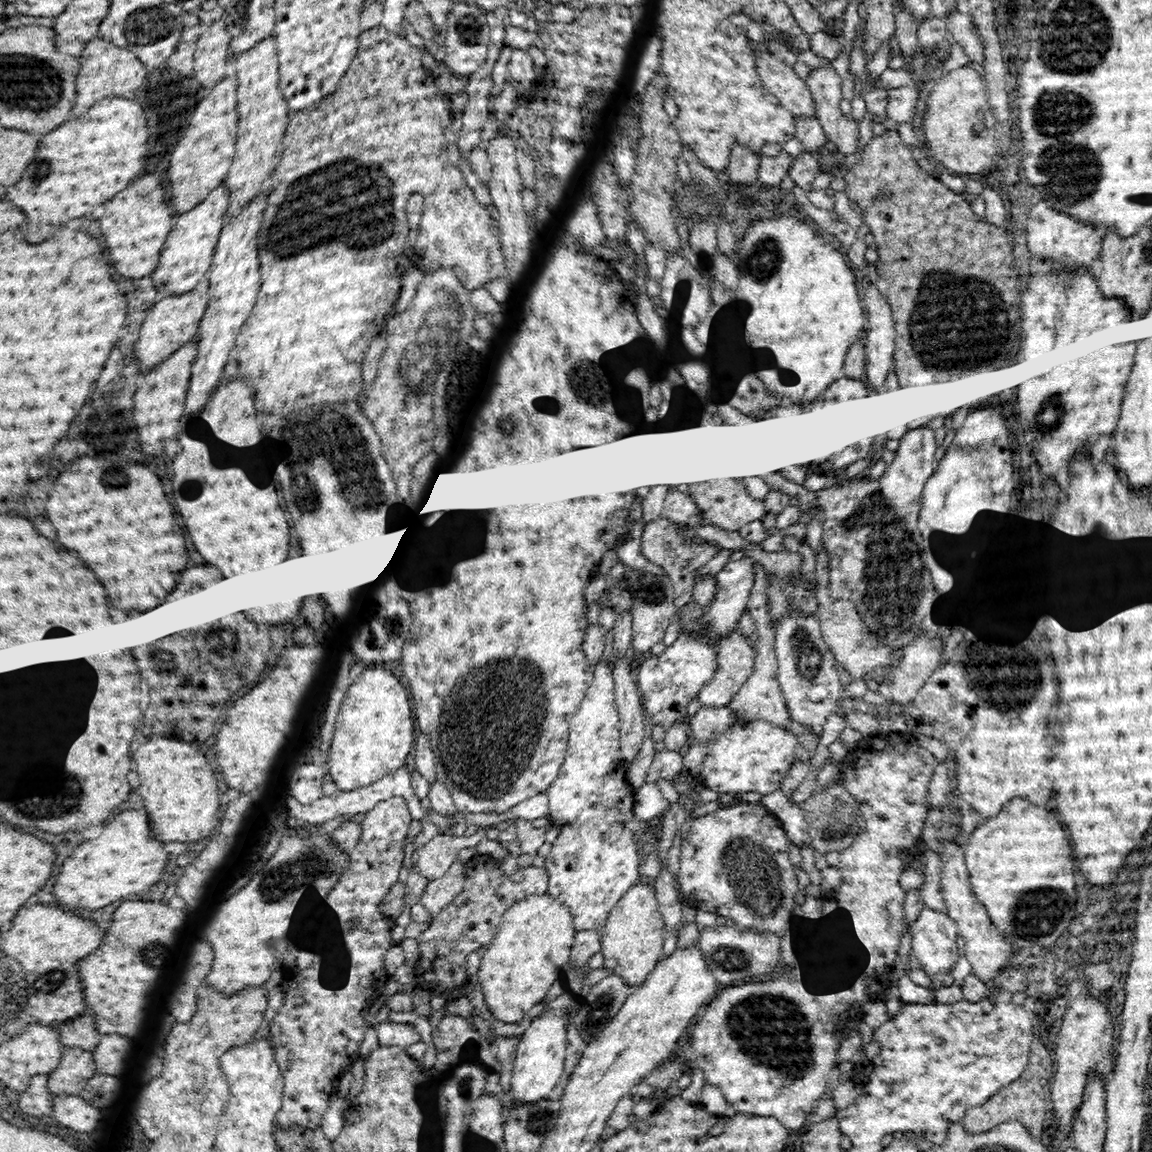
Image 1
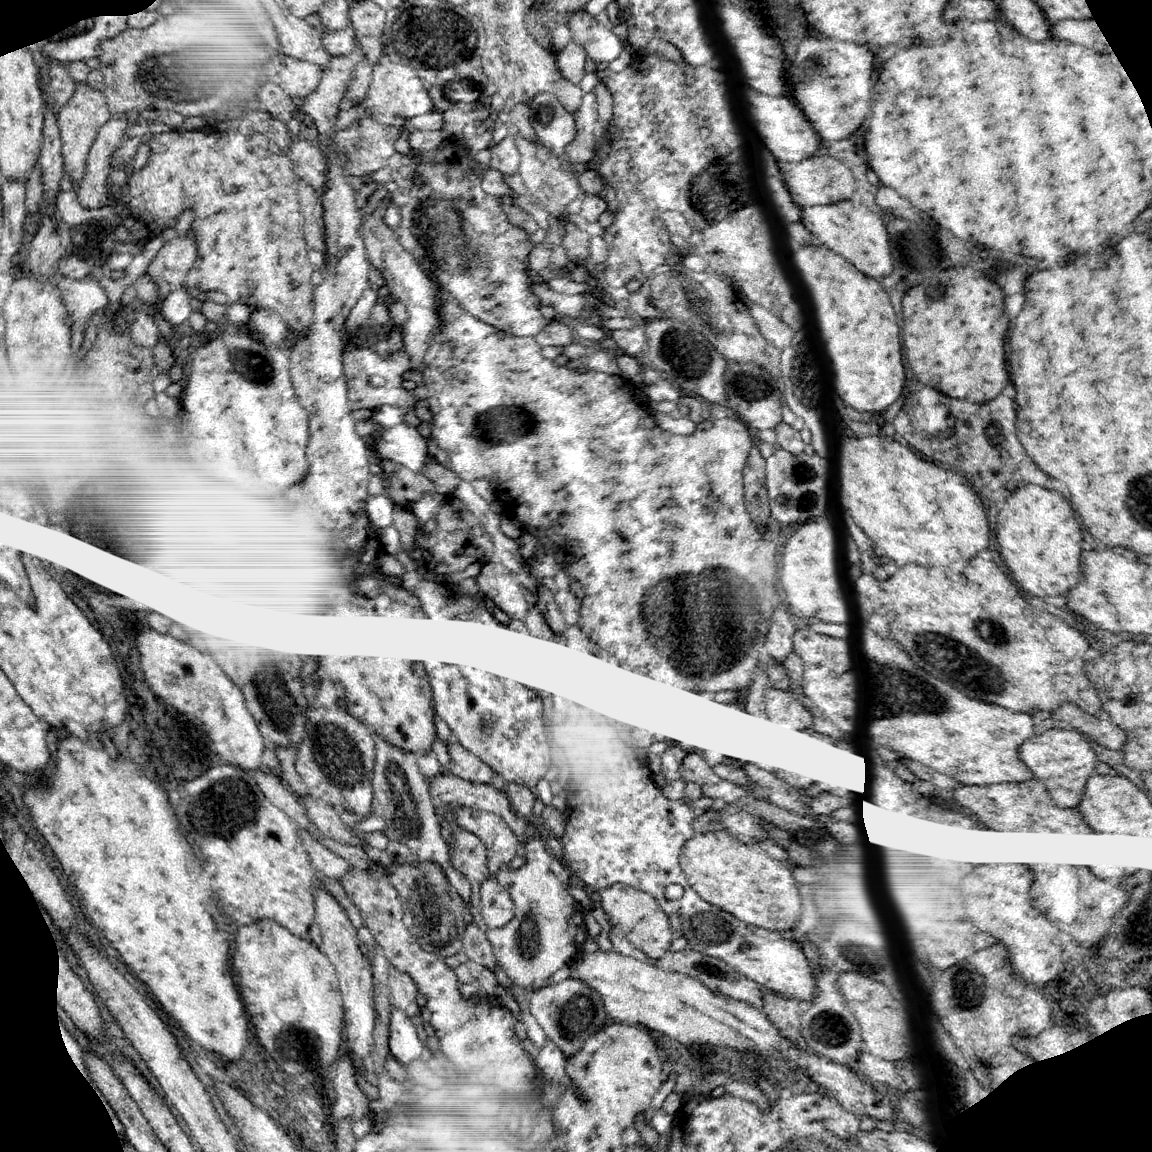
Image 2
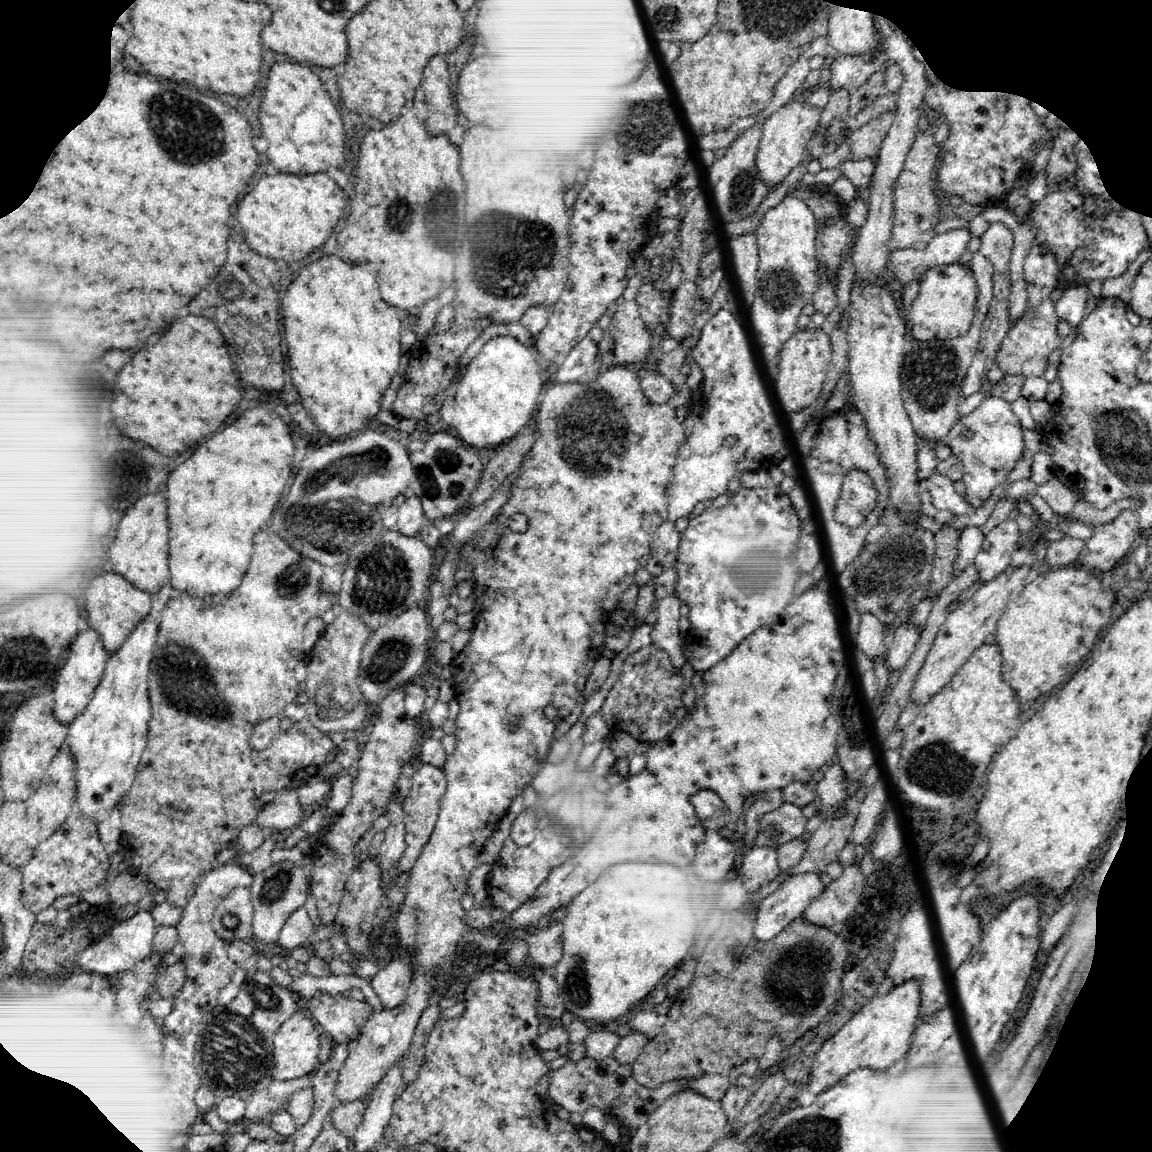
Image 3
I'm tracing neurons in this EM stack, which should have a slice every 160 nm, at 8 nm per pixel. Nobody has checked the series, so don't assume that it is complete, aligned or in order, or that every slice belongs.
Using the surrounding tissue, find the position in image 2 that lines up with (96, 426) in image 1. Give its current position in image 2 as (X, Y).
(939, 240)

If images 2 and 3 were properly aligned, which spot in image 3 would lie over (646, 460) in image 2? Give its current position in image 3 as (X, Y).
(504, 597)

